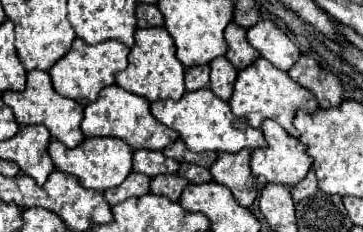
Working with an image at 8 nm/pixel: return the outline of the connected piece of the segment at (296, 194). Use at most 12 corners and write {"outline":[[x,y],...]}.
{"outline":[[310,170],[304,180],[290,186],[298,202],[316,192],[316,176]]}

